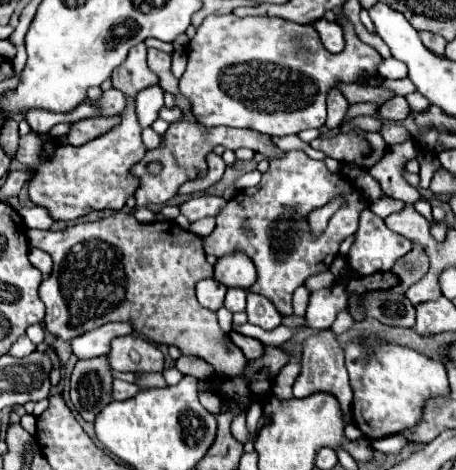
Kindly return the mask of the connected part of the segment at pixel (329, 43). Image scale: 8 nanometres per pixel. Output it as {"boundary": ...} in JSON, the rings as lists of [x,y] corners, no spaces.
{"boundary":[[[318,19],[318,23],[310,23],[310,25],[318,31],[324,47],[330,53],[340,53],[344,49],[344,37],[342,37],[342,29],[340,29],[338,23],[330,23],[326,19]]]}

